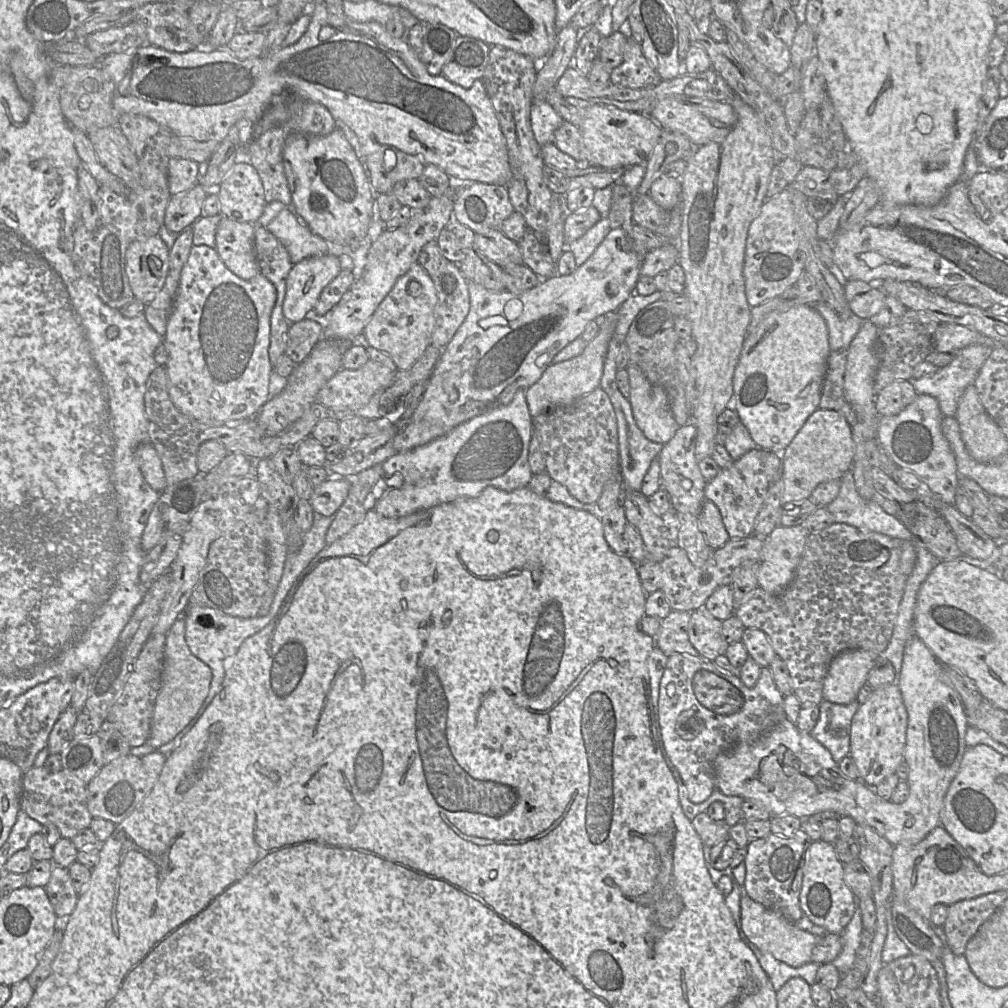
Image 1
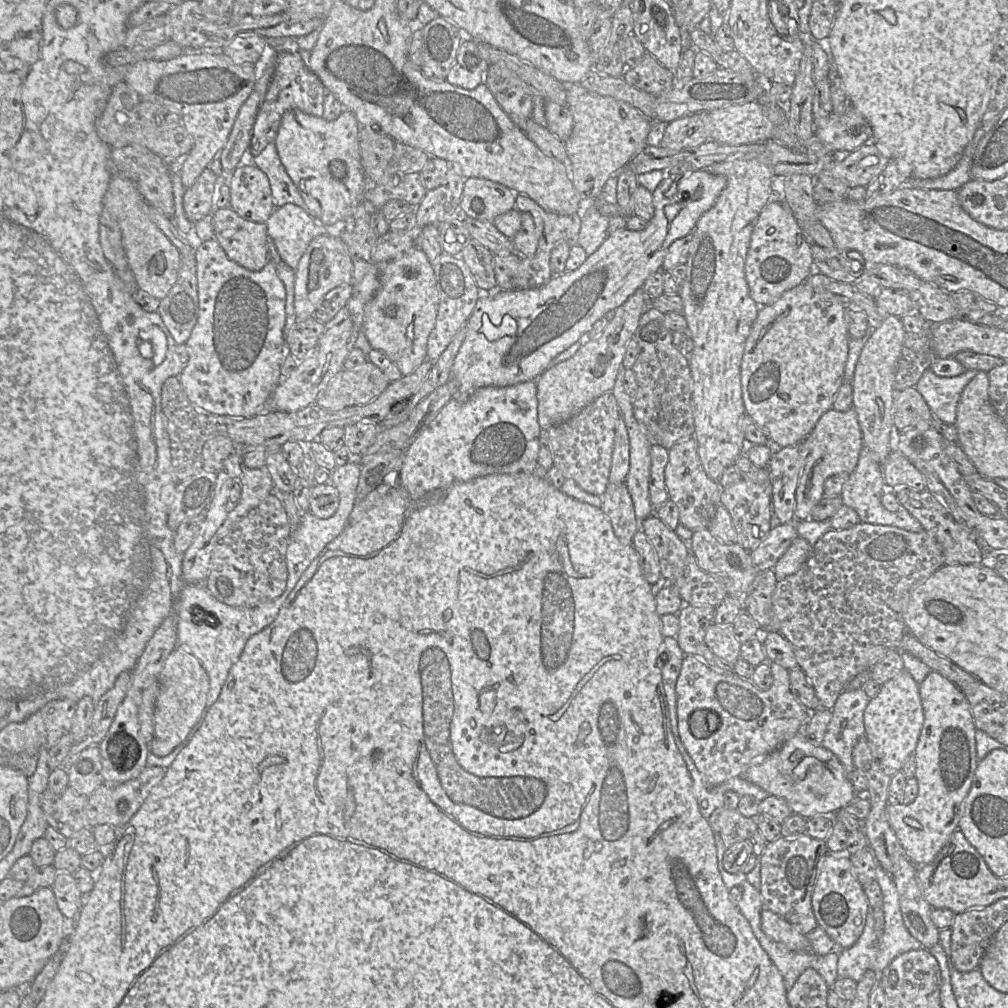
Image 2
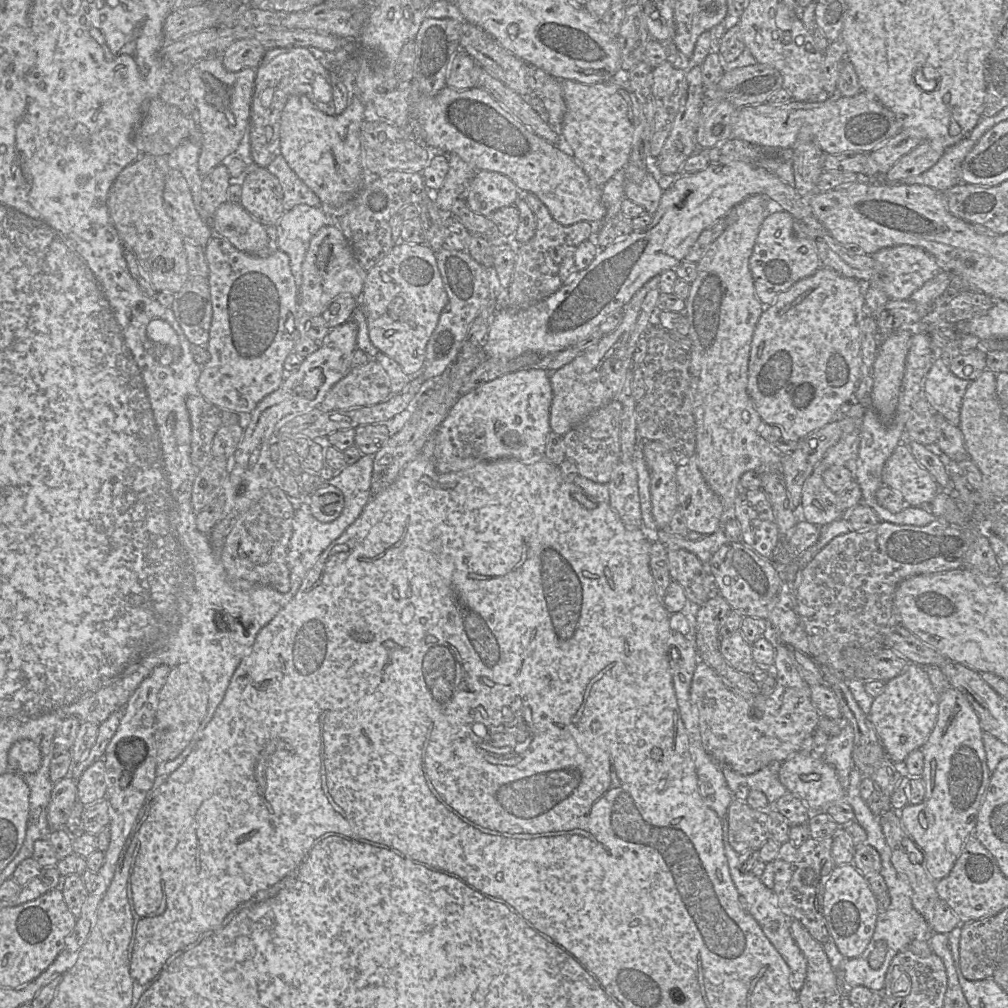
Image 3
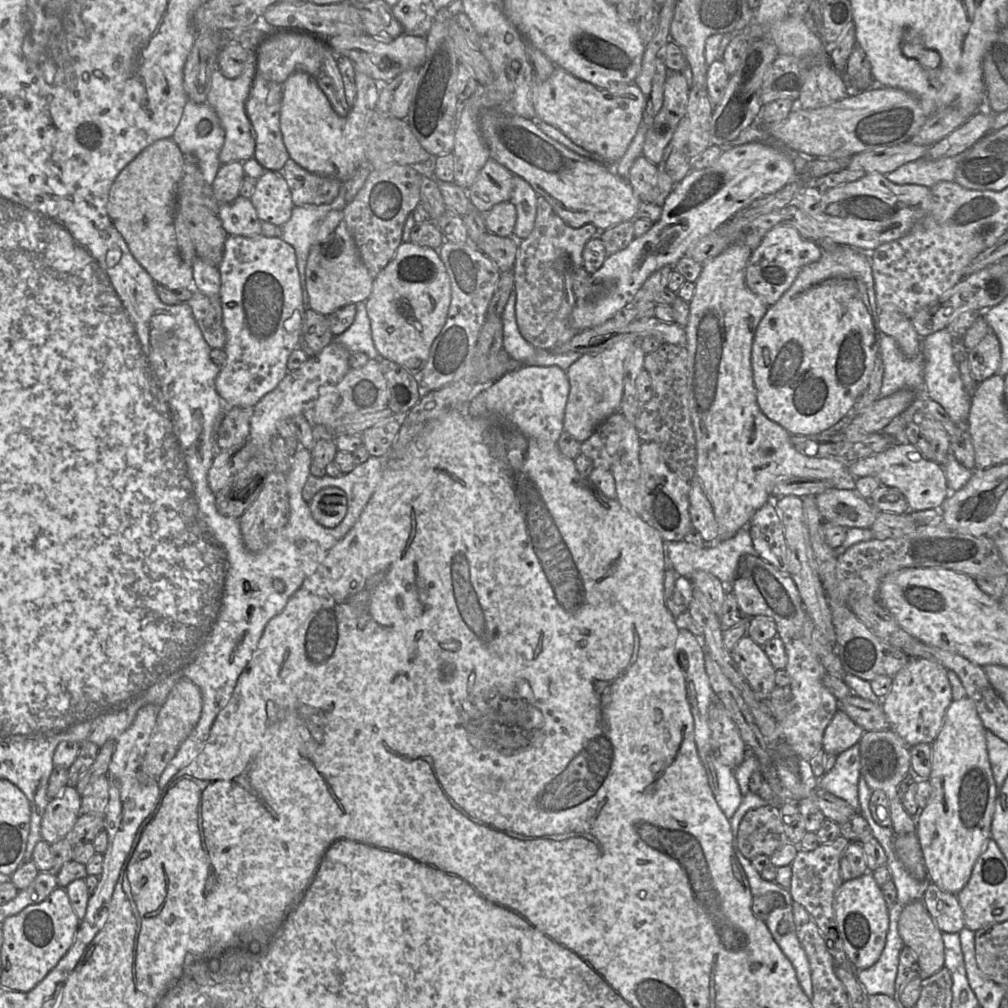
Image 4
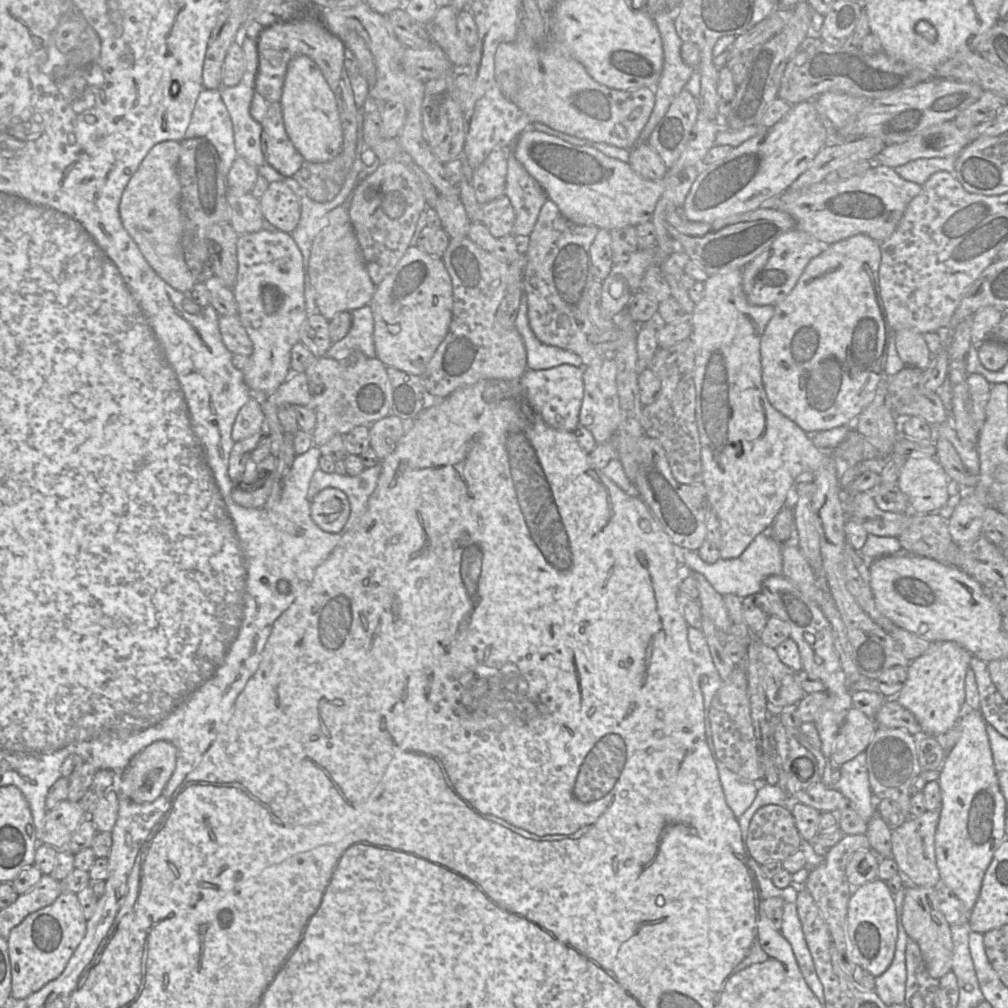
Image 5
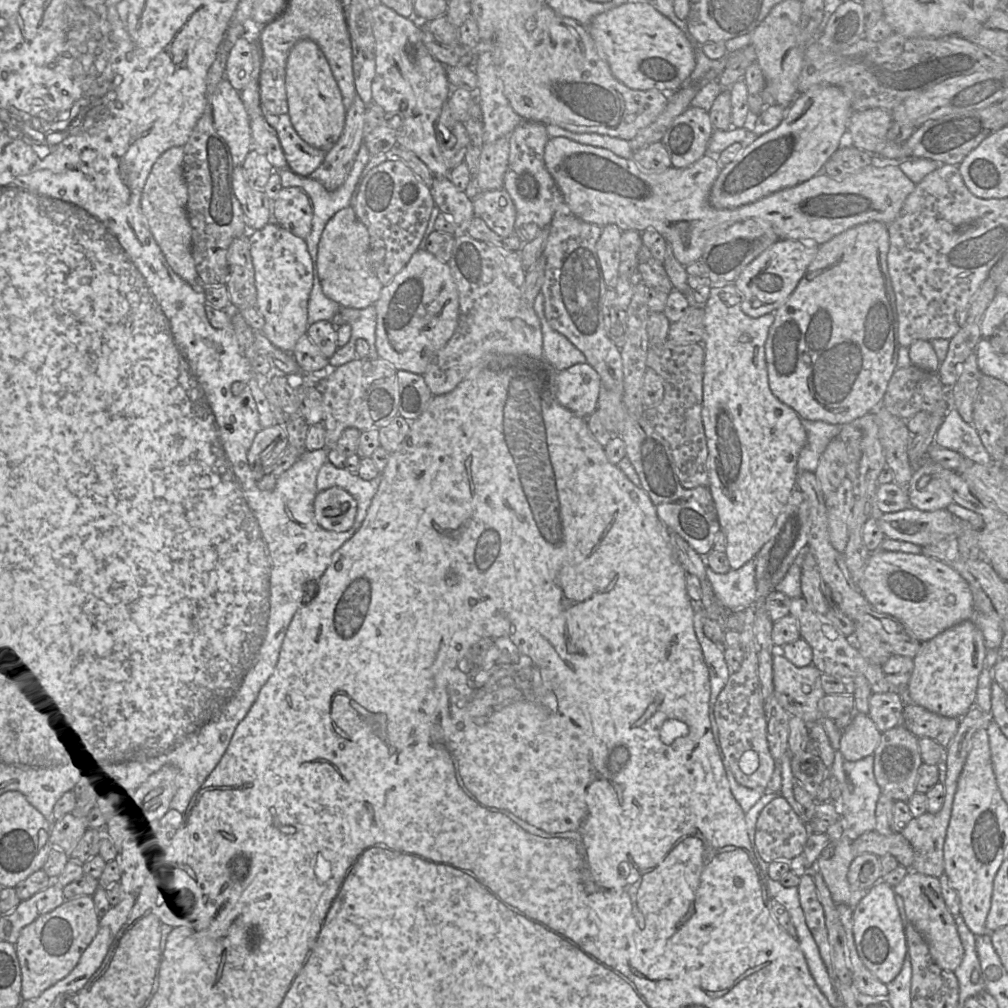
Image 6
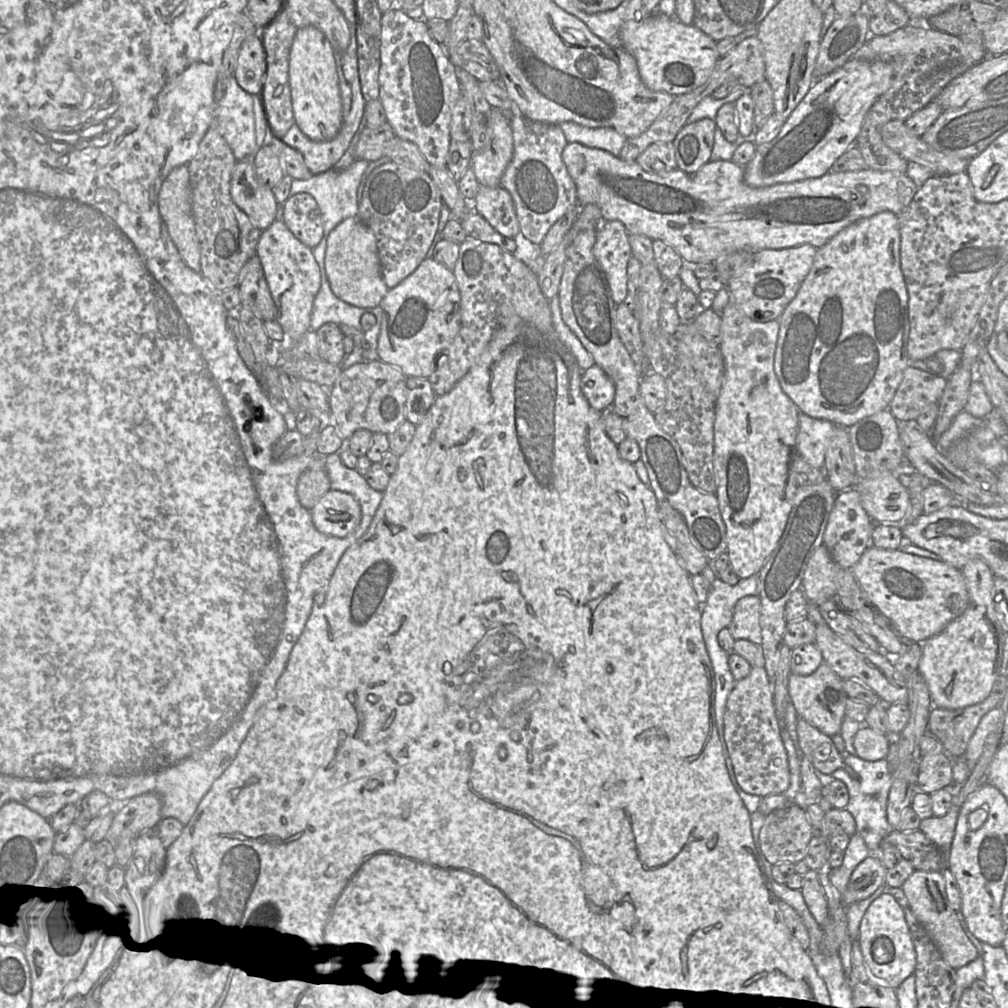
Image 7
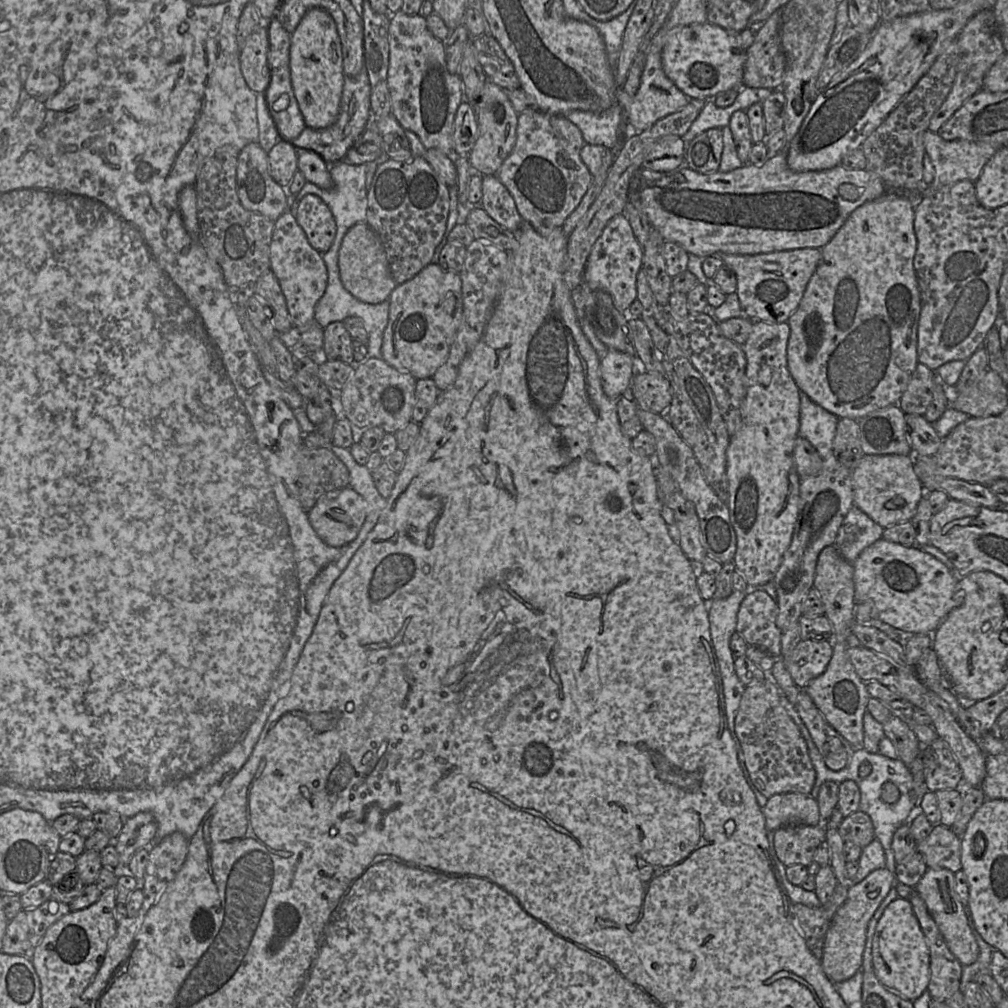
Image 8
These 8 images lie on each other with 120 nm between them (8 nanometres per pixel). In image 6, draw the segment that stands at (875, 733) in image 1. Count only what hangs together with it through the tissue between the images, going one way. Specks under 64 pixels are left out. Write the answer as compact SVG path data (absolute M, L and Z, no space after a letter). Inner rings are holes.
M970 620L925 642L913 658L913 673L907 684L908 701L944 717L961 718L975 703L987 652L982 631Z

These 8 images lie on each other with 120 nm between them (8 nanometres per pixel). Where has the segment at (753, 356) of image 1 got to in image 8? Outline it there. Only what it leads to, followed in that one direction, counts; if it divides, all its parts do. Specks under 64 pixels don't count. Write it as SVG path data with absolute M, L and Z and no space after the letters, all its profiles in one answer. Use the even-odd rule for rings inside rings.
M888 191L881 197L873 201L866 202L849 215L843 226L837 231L834 237L823 248L821 248L820 262L814 274L812 275L811 279L809 280L809 283L805 289L803 297L799 303L799 306L791 314L791 316L787 321L788 325L790 326L790 335L787 344L787 365L795 383L797 384L800 391L807 394L812 401L814 401L816 404L820 405L827 411L835 414L839 418L851 418L854 420L859 420L862 417L870 414L871 412L877 411L882 408L886 408L890 405L897 404L900 398L902 397L903 393L905 392L908 383L911 379L911 376L915 371L917 364L919 363L917 356L917 329L921 311L921 296L916 272L913 266L913 260L917 250L917 238L914 231L915 203L922 197L922 195L920 195L918 192L909 192L909 193L911 193L911 195L906 195L903 192Z

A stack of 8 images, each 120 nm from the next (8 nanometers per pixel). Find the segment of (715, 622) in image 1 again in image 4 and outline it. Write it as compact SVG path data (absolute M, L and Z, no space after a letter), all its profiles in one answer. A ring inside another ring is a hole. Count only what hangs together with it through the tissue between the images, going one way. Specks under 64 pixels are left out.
M742 637L733 650L731 658L736 662L741 674L745 677L758 699L766 700L775 688L775 674L771 661L762 646L750 637Z

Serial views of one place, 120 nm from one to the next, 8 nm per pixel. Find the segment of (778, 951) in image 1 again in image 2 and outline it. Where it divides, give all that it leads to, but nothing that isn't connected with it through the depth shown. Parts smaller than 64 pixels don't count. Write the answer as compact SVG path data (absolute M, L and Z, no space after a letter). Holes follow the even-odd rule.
M767 908L761 911L761 929L772 940L794 951L811 951L806 936L790 922Z

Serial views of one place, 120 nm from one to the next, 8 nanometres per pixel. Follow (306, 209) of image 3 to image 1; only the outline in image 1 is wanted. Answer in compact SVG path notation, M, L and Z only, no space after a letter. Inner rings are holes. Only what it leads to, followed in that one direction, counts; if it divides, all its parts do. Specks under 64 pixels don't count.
M292 205L282 209L266 226L286 248L292 264L322 255L337 256L342 253L351 255L354 246L342 246L326 241L314 234L308 225L295 213Z

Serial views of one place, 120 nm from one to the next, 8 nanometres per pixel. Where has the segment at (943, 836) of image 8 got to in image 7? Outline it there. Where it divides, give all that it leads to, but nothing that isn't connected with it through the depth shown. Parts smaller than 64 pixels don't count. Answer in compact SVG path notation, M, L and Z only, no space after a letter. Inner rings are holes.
M919 829L909 832L893 830L883 839L882 847L896 847L903 859L910 861L915 870L942 871L947 868L945 854Z

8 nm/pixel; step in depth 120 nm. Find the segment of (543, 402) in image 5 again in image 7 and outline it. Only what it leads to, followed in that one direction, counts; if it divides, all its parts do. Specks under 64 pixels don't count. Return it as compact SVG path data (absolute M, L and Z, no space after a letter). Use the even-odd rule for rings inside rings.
M596 364L583 371L581 390L590 406L597 411L602 411L608 405L613 404L615 384Z

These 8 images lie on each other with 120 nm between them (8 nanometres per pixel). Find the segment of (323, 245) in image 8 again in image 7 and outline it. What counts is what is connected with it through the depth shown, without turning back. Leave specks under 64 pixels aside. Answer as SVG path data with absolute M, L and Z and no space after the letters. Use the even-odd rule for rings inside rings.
M298 193L287 198L282 206L282 221L304 245L313 249L323 238L324 228L320 208L314 197Z

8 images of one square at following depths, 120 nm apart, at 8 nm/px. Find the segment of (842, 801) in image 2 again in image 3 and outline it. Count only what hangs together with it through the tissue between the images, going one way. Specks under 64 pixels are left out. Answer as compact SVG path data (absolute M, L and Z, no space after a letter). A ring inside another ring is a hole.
M801 751L781 763L779 780L813 813L822 811L832 802L845 799L846 791L835 769L824 759Z

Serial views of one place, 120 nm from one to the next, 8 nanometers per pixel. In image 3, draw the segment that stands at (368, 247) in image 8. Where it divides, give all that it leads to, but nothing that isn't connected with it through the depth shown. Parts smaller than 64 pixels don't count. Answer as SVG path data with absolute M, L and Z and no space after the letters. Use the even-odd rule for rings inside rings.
M331 224L320 228L312 237L302 263L301 309L311 316L319 316L340 294L359 297L363 290L366 273L367 271L358 263L349 242L337 225Z

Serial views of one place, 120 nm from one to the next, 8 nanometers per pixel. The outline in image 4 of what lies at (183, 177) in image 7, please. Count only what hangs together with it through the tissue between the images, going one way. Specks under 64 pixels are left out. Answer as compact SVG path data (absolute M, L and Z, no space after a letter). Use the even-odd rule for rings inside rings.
M171 138L160 139L139 153L114 180L107 202L108 215L126 241L131 253L156 284L171 290L192 288L192 264L181 257L174 217L177 185L184 155Z

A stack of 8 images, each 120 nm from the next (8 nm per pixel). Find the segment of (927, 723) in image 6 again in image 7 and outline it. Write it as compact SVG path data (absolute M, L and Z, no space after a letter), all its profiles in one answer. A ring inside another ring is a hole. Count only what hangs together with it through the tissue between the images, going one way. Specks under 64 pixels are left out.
M994 690L982 702L960 709L932 707L928 732L935 736L952 758L963 758L970 738L982 717L999 707L1005 692Z

